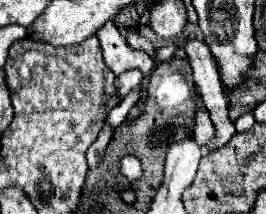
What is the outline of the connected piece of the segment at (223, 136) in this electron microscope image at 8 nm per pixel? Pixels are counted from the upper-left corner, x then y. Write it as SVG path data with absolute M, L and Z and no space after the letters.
M190 40L186 44L186 54L188 54L190 66L192 66L192 78L196 84L196 92L200 94L200 98L212 118L214 130L216 130L214 138L206 144L206 148L208 148L208 152L220 150L220 146L224 146L236 134L236 130L228 116L228 98L224 94L218 68L204 42Z

